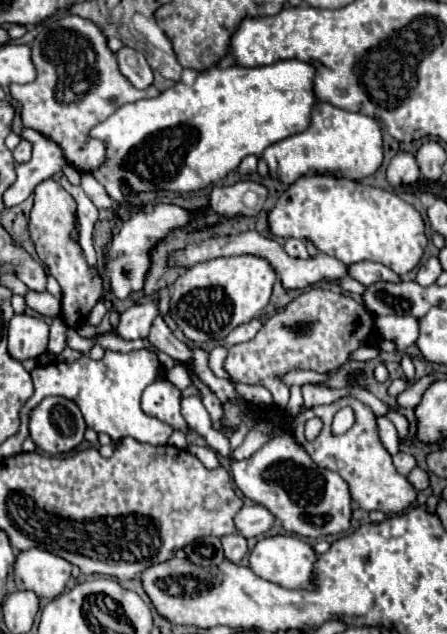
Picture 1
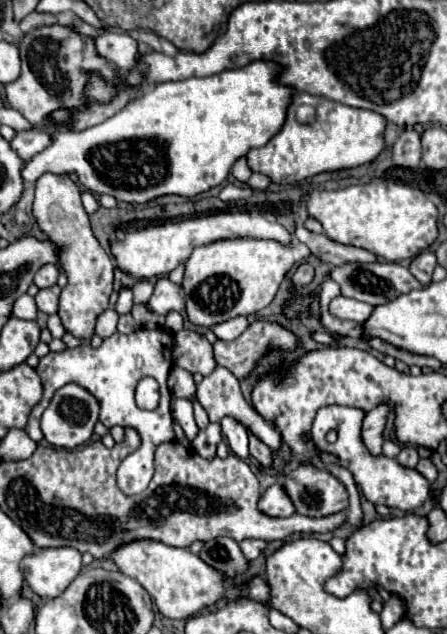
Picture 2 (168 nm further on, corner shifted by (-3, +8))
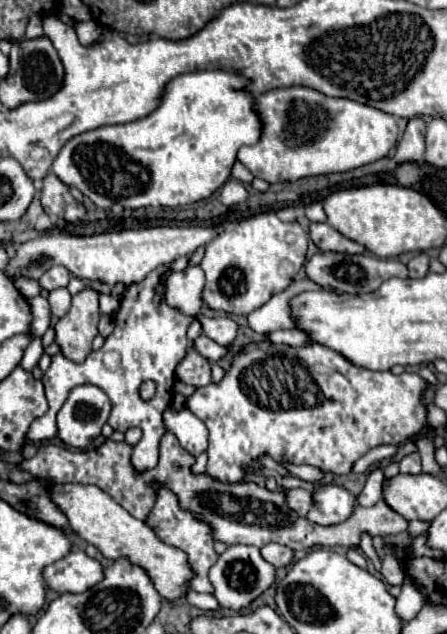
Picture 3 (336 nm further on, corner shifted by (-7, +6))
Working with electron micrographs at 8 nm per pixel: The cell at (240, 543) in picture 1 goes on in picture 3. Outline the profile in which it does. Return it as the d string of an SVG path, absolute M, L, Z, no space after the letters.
M269 542L261 548L261 556L273 564L275 568L281 568L281 566L287 566L293 558L293 550L287 548L287 546L281 546L281 544L275 544L275 542Z

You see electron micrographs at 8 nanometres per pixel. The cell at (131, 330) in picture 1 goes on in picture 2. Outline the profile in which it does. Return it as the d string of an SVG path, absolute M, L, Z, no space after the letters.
M167 276L159 278L159 280L157 280L157 286L155 286L155 292L153 292L147 308L153 310L153 312L159 312L159 314L163 314L163 316L165 316L167 312L171 312L171 310L181 312L181 310L185 308L181 284L171 282Z

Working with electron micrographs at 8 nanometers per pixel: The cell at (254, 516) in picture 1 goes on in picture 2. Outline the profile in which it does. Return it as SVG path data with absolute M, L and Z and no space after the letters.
M273 484L271 488L267 488L261 494L259 508L269 516L291 516L291 514L295 514L295 506L293 506L289 494L285 492L283 484Z

